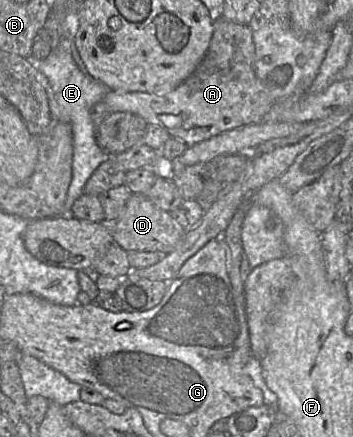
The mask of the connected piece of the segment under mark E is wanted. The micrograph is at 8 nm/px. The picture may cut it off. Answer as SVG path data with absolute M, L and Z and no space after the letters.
M61 38L59 45L53 48L45 59L39 60L33 56L25 58L35 69L45 75L50 84L50 111L54 121L65 122L71 126L72 130L72 180L63 210L58 216L71 216L72 205L84 194L86 182L98 166L109 156L97 144L96 125L89 113L93 105L103 100L108 89L89 74L80 71L71 55L72 42L68 41L67 38Z

